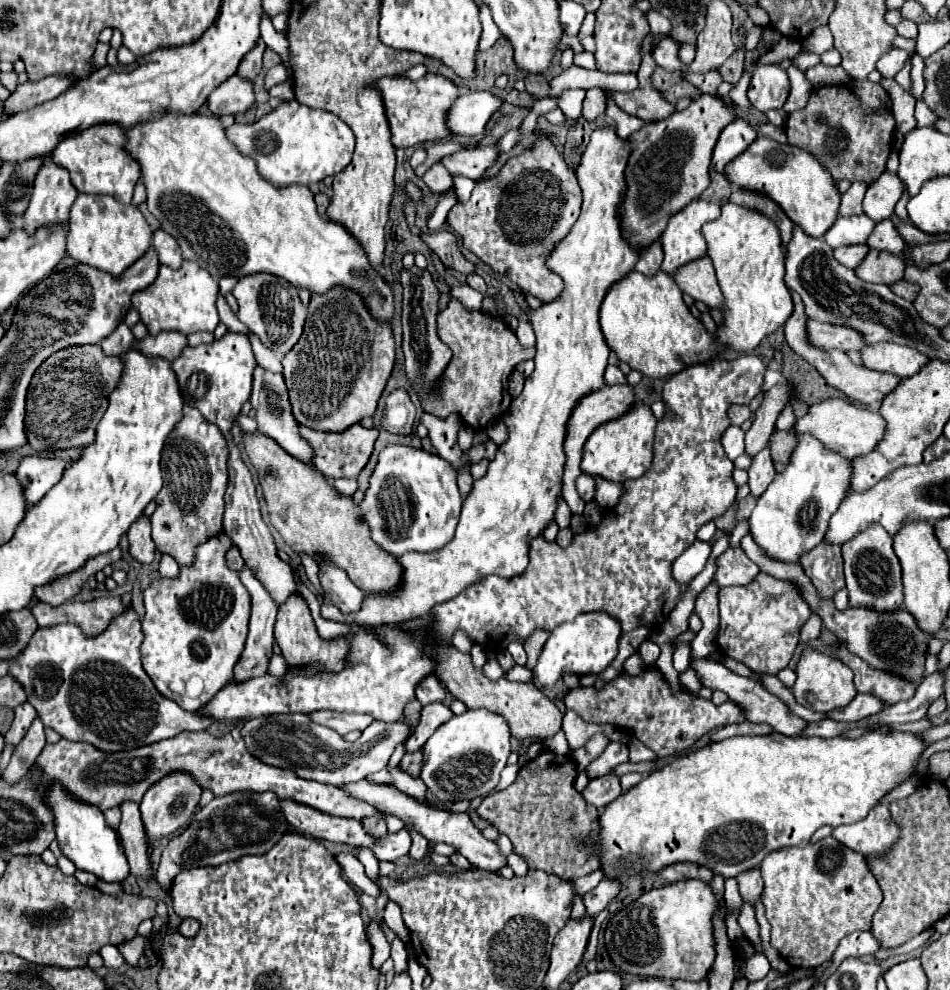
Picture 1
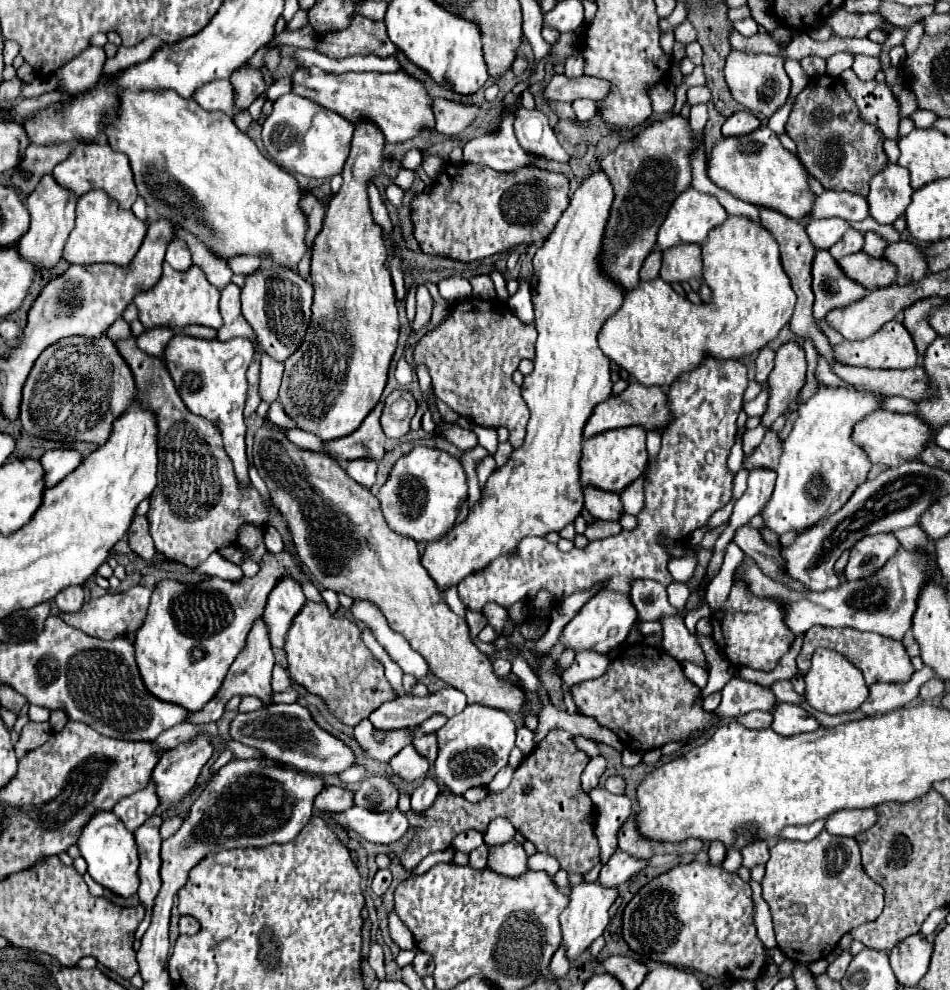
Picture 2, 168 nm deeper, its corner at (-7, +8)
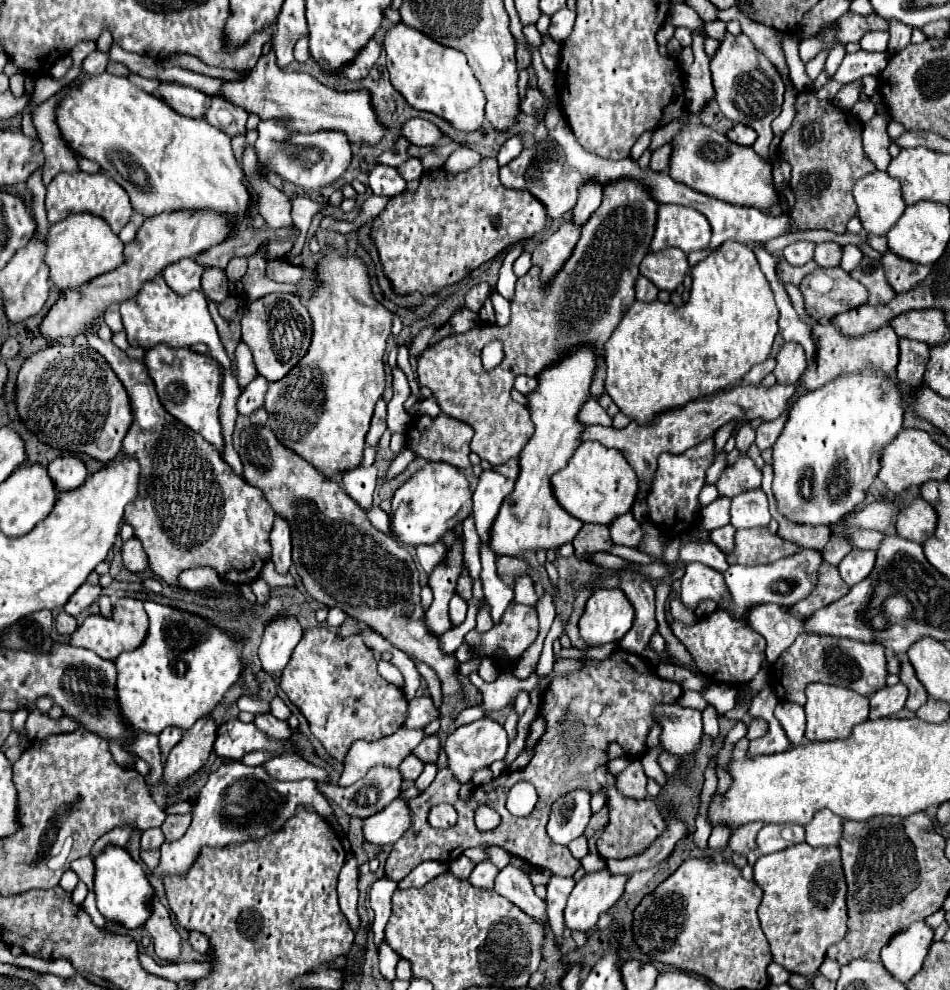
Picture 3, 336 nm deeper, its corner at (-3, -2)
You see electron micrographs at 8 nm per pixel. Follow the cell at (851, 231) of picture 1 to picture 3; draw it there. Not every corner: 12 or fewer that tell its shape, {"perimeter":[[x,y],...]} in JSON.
{"perimeter":[[795,242],[783,250],[789,264],[813,260],[815,242]]}

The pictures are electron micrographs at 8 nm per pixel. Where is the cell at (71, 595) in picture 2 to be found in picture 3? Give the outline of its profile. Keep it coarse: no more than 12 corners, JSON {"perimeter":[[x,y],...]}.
{"perimeter":[[65,610],[55,618],[59,634],[77,630],[77,620]]}

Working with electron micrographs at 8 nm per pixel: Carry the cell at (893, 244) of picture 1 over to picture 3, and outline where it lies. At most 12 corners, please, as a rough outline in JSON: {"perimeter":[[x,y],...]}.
{"perimeter":[[853,244],[843,246],[841,268],[857,268],[863,252]]}

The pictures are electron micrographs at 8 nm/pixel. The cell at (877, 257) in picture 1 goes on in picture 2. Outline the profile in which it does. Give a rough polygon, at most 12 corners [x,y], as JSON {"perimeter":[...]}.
{"perimeter":[[857,252],[837,260],[867,290],[891,286],[895,266]]}

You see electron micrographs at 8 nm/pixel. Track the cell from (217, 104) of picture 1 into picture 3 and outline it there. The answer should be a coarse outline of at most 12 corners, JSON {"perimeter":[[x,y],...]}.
{"perimeter":[[163,82],[157,94],[175,112],[205,118],[209,94]]}

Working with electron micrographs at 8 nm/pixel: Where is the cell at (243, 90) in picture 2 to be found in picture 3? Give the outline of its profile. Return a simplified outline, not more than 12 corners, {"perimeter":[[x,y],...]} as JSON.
{"perimeter":[[213,96],[209,124],[227,136],[245,134],[249,112],[225,96]]}

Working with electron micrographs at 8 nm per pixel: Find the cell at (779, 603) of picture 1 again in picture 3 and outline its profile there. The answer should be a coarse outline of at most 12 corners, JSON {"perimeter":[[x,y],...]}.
{"perimeter":[[725,610],[671,622],[711,682],[747,684],[765,638]]}

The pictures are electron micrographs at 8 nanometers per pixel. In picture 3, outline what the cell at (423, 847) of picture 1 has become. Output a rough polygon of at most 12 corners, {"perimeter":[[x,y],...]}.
{"perimeter":[[425,764],[423,774],[415,780],[419,792],[425,792],[435,780],[435,764]]}

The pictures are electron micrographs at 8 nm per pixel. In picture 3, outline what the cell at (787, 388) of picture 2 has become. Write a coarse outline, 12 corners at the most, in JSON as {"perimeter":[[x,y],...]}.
{"perimeter":[[785,342],[777,354],[779,384],[797,382],[807,368],[803,348]]}

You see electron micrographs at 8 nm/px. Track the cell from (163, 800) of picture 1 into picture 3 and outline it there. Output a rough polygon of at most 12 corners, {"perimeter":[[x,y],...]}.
{"perimeter":[[203,716],[169,752],[163,782],[175,788],[213,752],[215,722]]}

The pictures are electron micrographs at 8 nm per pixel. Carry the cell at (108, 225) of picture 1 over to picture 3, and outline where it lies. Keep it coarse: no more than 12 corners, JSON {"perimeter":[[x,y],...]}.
{"perimeter":[[71,214],[49,228],[45,264],[59,290],[123,264],[107,220]]}

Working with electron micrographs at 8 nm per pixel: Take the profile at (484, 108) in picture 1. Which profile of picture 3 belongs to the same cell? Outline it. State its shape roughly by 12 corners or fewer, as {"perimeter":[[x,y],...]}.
{"perimeter":[[429,120],[403,124],[403,136],[415,146],[435,146],[443,132]]}

